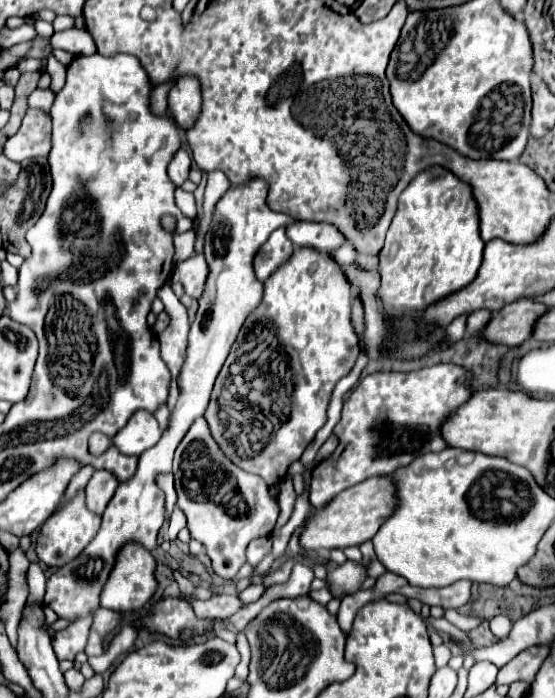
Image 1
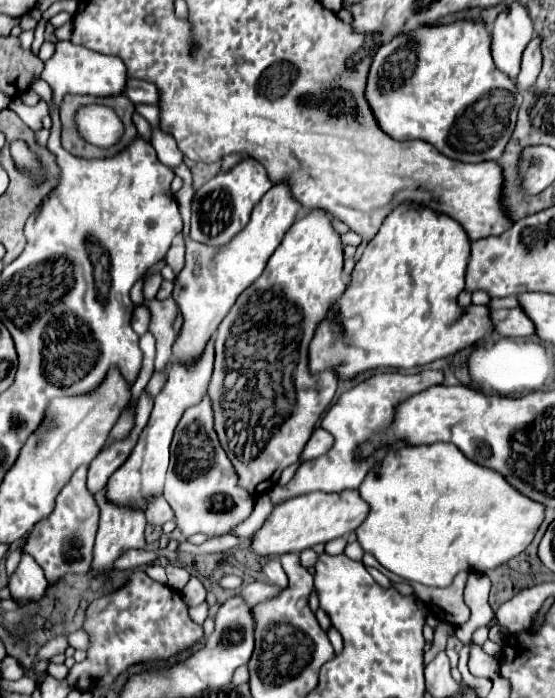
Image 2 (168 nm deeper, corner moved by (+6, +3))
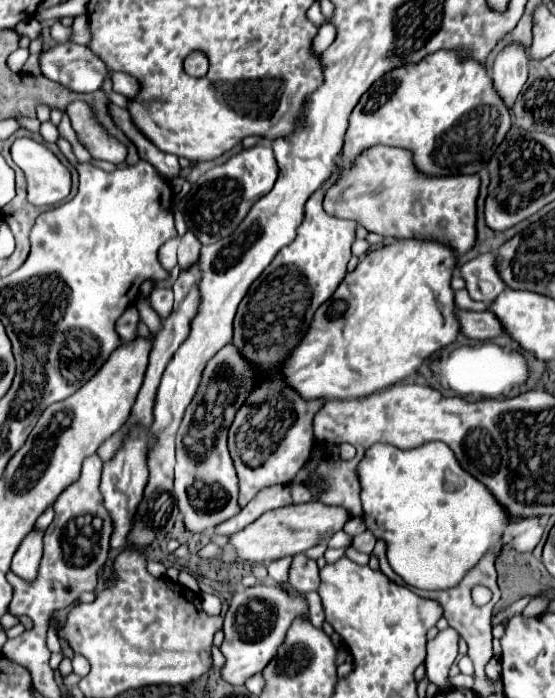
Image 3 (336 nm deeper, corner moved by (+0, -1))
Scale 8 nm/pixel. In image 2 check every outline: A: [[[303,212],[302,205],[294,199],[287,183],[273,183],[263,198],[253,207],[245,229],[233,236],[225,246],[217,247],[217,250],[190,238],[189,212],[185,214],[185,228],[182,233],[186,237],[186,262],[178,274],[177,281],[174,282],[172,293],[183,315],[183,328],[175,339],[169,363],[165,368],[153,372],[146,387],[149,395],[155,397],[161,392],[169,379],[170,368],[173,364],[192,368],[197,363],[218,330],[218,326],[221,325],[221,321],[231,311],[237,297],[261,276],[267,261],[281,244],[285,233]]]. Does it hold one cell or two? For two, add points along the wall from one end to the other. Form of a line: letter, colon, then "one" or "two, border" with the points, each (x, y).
A: one

